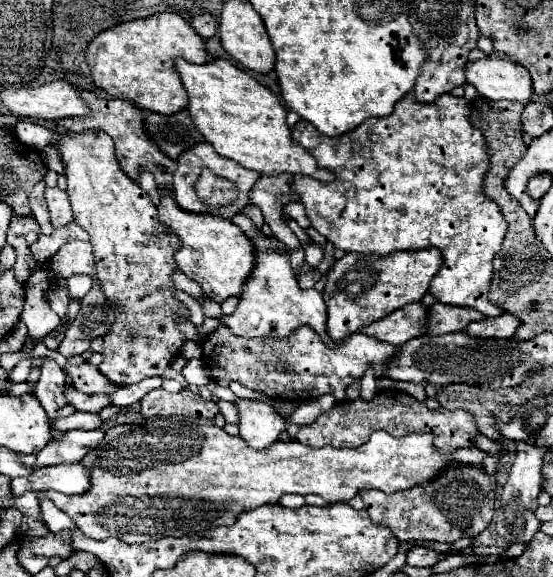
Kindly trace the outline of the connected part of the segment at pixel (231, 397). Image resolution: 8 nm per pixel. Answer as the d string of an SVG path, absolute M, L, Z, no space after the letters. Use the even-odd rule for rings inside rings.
M214 380L207 384L207 388L212 393L212 395L217 396L220 400L233 402L237 398L229 387L220 386L214 382Z

